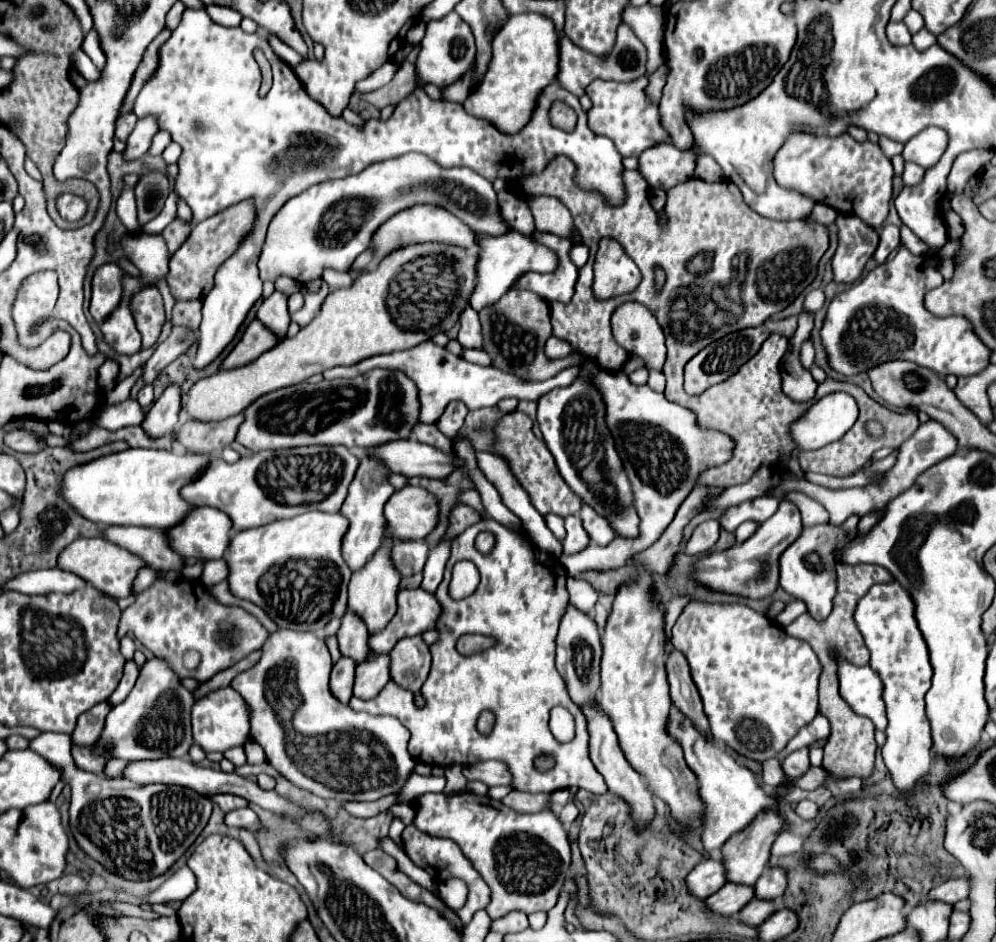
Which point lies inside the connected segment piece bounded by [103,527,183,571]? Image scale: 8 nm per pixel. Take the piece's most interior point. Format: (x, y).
(152, 544)

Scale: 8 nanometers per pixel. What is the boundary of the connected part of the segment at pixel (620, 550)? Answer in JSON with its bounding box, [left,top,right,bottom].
[561,359,735,577]

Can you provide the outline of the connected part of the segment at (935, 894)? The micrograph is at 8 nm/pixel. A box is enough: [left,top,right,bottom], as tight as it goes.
[929,873,971,903]

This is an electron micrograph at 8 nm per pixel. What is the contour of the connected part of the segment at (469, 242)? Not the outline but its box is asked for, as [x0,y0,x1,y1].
[371,205,479,261]

